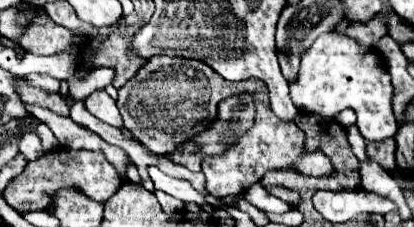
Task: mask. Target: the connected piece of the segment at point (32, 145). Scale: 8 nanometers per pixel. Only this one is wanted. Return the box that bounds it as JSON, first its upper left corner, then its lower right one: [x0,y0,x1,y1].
[18,134,44,160]

